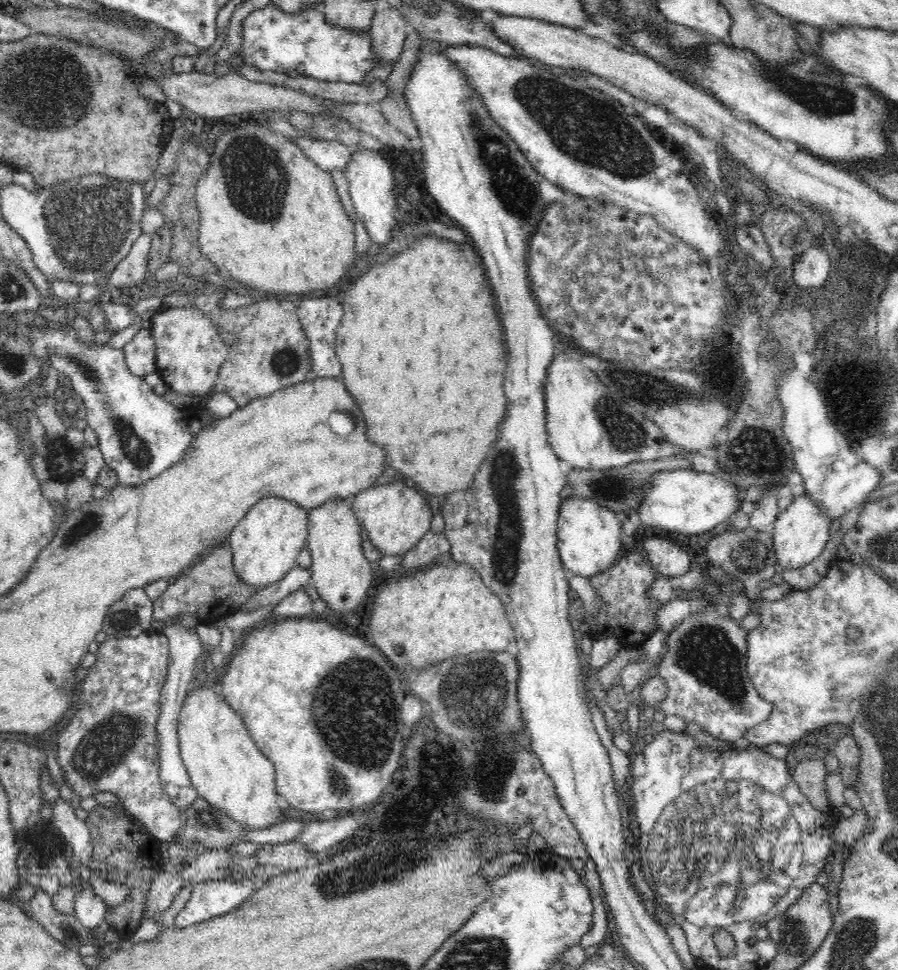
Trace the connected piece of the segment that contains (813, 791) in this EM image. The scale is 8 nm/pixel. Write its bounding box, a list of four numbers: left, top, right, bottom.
[793,759,831,812]

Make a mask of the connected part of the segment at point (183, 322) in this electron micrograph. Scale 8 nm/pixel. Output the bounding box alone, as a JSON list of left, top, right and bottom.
[149,308,228,401]

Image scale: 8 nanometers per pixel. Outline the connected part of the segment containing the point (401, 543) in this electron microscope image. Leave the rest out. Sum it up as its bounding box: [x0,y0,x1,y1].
[351,481,433,556]

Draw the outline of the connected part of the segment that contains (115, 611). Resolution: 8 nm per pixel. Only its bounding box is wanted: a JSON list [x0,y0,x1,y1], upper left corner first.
[101,588,153,637]

